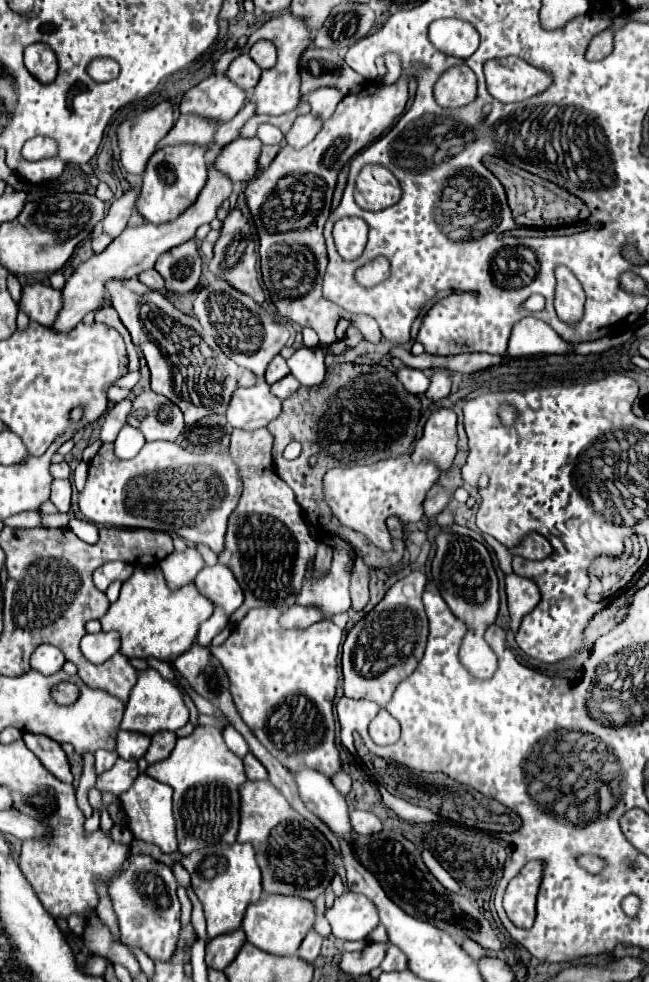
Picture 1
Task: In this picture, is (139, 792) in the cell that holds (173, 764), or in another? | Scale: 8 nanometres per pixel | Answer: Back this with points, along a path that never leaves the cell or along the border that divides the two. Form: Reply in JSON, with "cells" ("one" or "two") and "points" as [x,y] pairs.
{"cells":"two","points":[[145,773],[163,784],[168,784],[172,788],[172,809],[176,822],[178,849]]}

